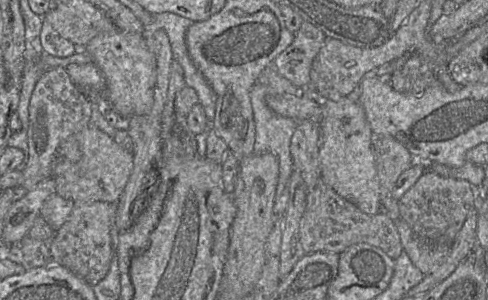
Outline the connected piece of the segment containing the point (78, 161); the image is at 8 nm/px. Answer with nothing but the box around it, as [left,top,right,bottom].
[51,125,133,205]

